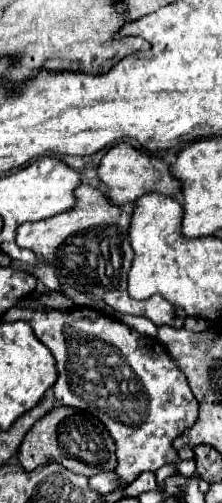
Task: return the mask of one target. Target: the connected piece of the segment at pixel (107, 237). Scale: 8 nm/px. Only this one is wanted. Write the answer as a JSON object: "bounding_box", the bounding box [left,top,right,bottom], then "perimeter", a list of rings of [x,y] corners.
{"bounding_box":[16,183,186,327],"perimeter":[[[82,183],[74,193],[78,199],[74,209],[54,215],[46,221],[22,223],[16,235],[18,247],[32,249],[38,257],[42,257],[46,263],[52,263],[56,267],[58,279],[62,283],[76,285],[76,289],[96,299],[102,299],[118,313],[148,317],[156,325],[182,327],[186,313],[182,309],[176,311],[176,307],[170,301],[162,299],[160,295],[152,295],[146,301],[136,301],[130,299],[126,291],[126,279],[134,259],[134,251],[128,239],[130,215],[124,213],[120,207],[112,205],[108,197],[104,197],[92,185]]]}

